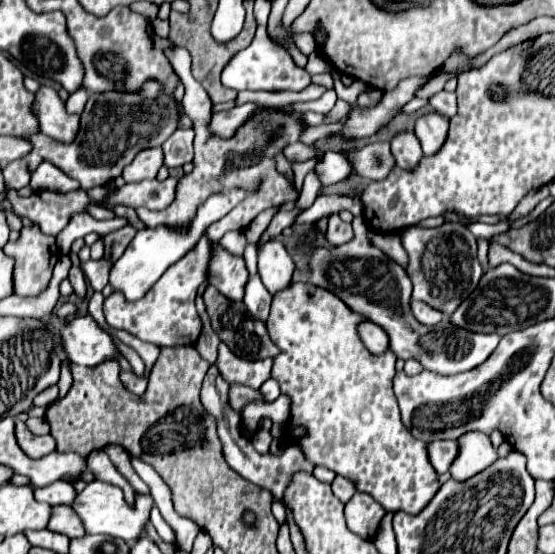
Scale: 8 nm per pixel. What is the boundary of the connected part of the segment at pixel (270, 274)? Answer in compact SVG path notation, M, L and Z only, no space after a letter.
M276 238L258 246L258 274L270 294L284 290L290 284L294 262L284 244Z

